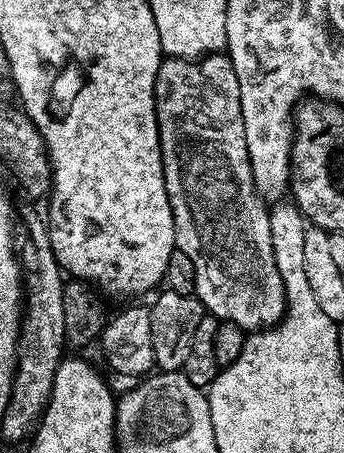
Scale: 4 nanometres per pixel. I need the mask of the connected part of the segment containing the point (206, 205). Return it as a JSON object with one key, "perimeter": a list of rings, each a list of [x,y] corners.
{"perimeter":[[[208,53],[194,61],[183,61],[179,57],[167,57],[157,71],[155,80],[155,114],[159,128],[159,142],[163,156],[163,174],[165,175],[165,191],[169,195],[169,203],[173,211],[175,224],[175,244],[178,252],[189,255],[195,268],[195,292],[204,310],[210,316],[228,321],[244,331],[265,330],[272,328],[283,320],[287,311],[287,296],[281,279],[281,273],[275,266],[273,255],[273,235],[271,234],[271,215],[262,197],[255,191],[255,180],[249,163],[249,151],[245,143],[245,123],[241,115],[241,87],[237,83],[237,71],[233,67],[230,56],[223,53]]]}

